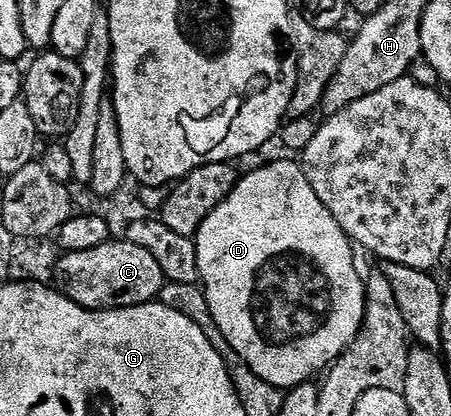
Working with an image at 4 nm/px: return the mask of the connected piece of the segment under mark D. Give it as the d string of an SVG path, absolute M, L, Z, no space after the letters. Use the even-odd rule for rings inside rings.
M275 161L272 165L263 165L260 169L255 169L252 173L244 172L239 181L233 187L230 195L219 204L214 211L201 223L198 233L194 238L195 250L197 251L197 263L199 264L199 279L201 288L207 294L209 311L229 347L265 383L273 387L282 389L294 389L296 385L304 385L312 380L314 373L322 374L324 370L335 364L343 352L353 343L353 339L358 335L360 327L363 325L363 316L365 316L365 299L367 298L367 287L364 274L359 274L359 269L355 266L355 253L353 242L350 237L341 231L337 219L329 215L325 203L317 199L317 191L309 187L309 179L305 179L302 164L291 161Z

